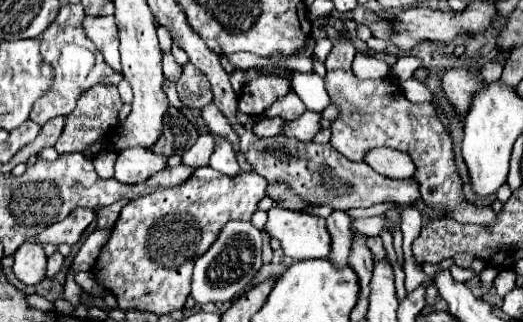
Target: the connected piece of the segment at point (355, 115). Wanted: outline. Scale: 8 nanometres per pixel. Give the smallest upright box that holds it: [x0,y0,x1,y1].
[326,35,496,225]

